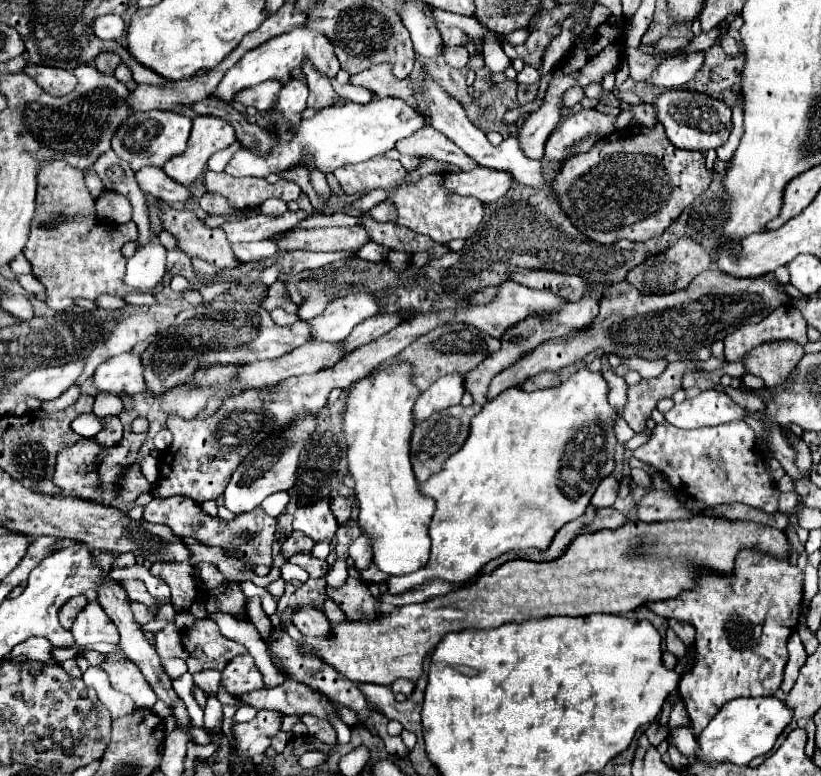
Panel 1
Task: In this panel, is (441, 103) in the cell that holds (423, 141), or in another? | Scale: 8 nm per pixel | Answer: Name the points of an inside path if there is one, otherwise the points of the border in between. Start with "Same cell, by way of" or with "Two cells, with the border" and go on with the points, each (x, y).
Two cells, with the border (429, 122), (437, 131), (446, 135), (455, 145), (458, 145), (464, 151), (464, 154), (467, 154), (475, 163), (478, 163), (478, 166)

